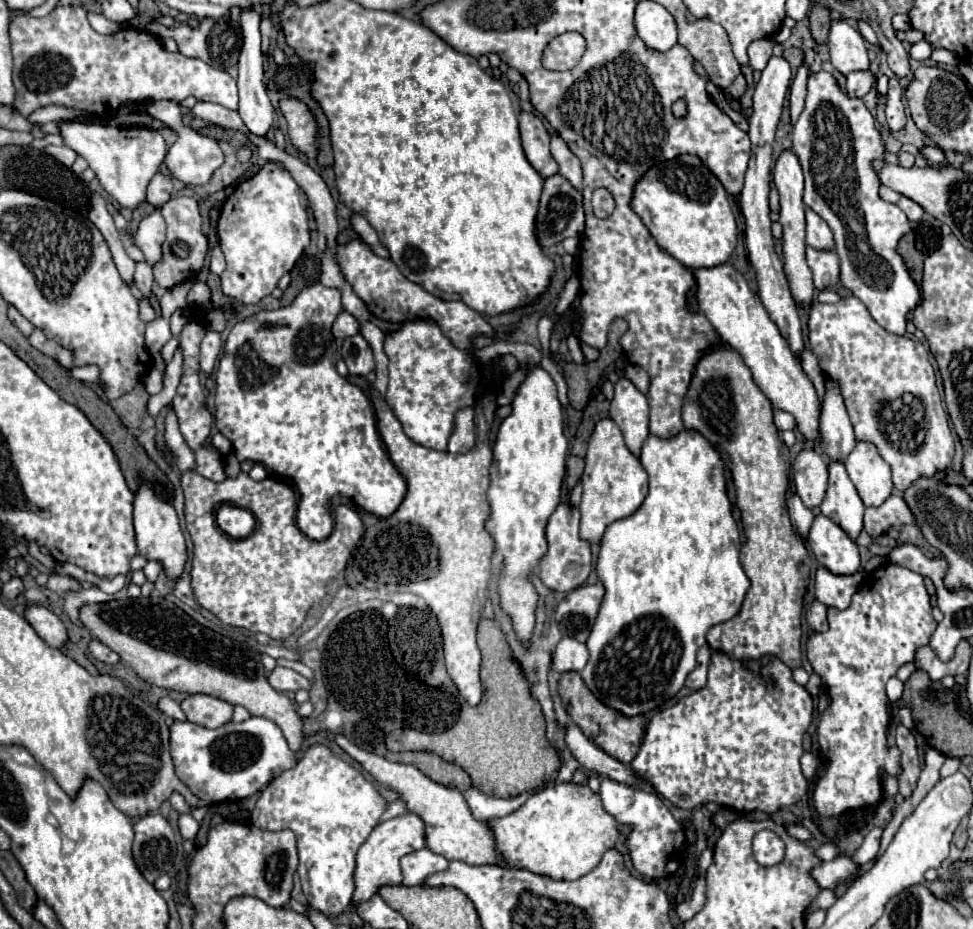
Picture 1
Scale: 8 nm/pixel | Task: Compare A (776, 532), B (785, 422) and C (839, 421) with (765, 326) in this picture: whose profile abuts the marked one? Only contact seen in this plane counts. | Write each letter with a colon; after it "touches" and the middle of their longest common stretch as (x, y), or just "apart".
A: touches (751, 373)
B: touches (787, 412)
C: touches (818, 425)

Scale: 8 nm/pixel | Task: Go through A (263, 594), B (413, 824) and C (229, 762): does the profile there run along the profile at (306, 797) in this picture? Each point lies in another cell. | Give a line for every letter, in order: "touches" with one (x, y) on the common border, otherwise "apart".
A: apart
B: touches (354, 863)
C: touches (279, 775)

